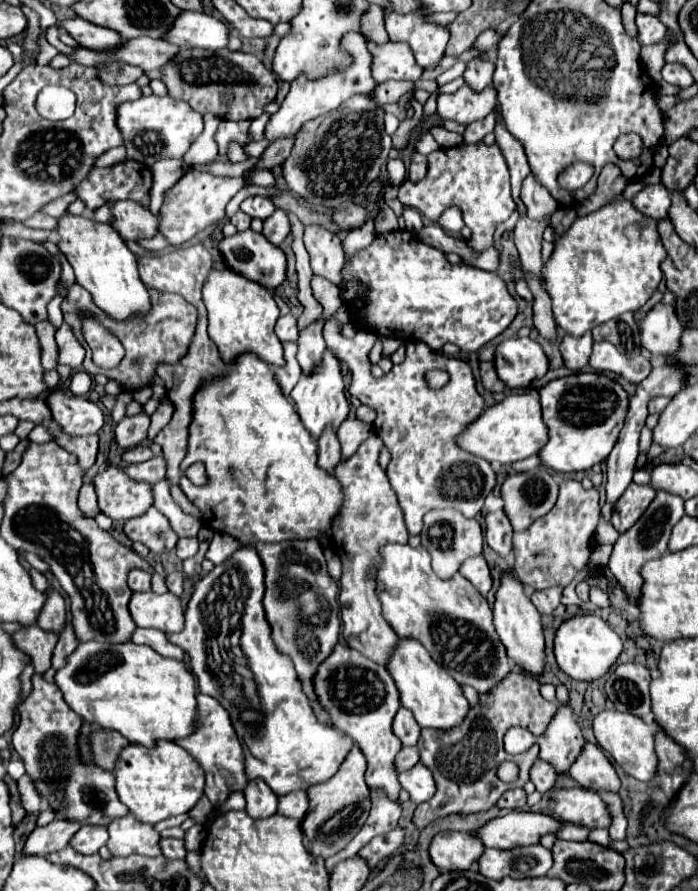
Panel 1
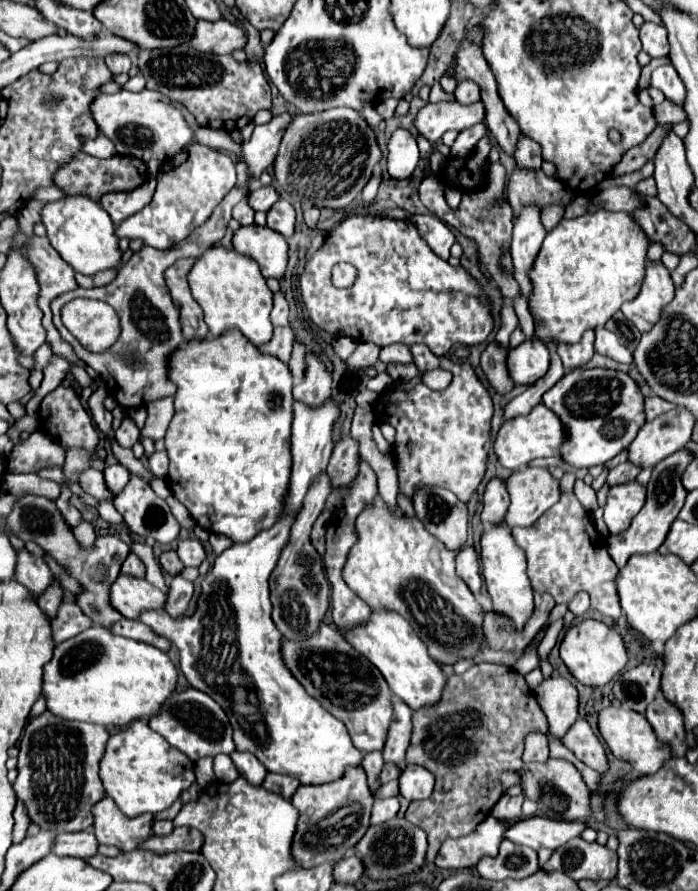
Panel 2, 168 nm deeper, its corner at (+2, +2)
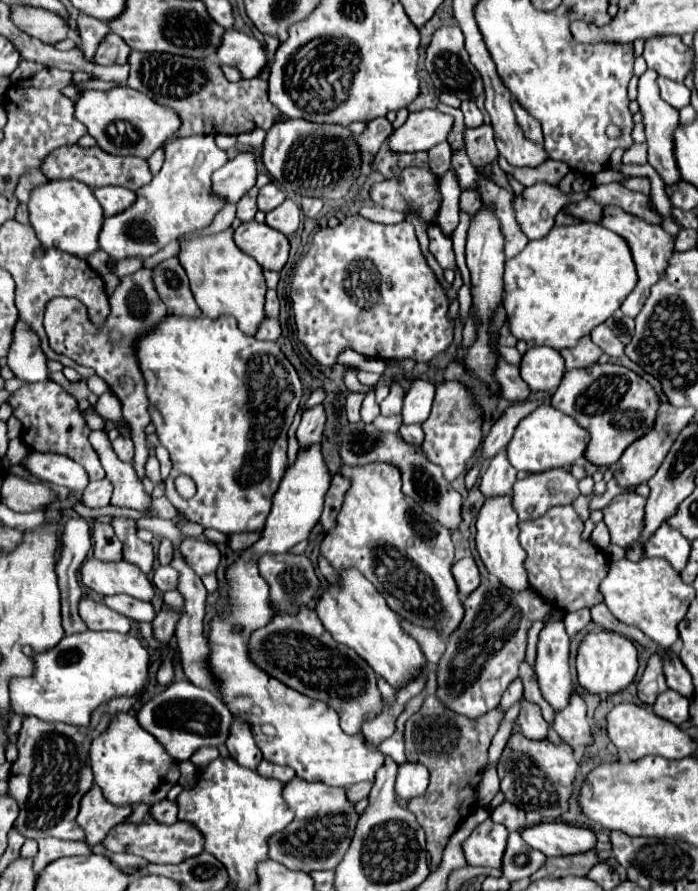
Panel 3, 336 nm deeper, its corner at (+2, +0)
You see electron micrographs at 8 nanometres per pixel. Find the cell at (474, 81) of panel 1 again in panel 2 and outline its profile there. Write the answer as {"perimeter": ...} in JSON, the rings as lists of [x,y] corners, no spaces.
{"perimeter":[[[462,80],[462,82],[456,86],[454,96],[456,96],[456,100],[462,102],[462,104],[472,104],[472,102],[480,100],[480,90],[478,90],[476,82],[472,82],[472,80]]]}

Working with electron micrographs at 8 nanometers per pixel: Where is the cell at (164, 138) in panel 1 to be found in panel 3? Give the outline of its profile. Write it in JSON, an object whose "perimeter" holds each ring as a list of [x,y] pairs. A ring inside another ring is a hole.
{"perimeter":[[[116,86],[110,90],[82,90],[76,98],[74,114],[76,120],[88,128],[88,134],[102,150],[122,156],[148,158],[180,128],[180,118],[172,108],[164,108],[128,86]],[[110,126],[116,128],[114,136],[108,132]]]}

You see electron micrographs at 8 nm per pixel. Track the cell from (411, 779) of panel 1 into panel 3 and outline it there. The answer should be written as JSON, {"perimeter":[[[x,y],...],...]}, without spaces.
{"perimeter":[[[414,762],[398,764],[394,788],[396,788],[396,794],[404,800],[422,796],[428,788],[428,770],[422,764],[414,764]]]}

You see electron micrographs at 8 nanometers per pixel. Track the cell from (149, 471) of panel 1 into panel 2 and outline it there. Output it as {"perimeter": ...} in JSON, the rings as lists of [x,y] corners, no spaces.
{"perimeter":[[[112,464],[104,470],[104,478],[106,478],[106,484],[110,490],[114,490],[114,494],[118,494],[120,490],[124,490],[124,486],[128,484],[128,478],[130,478],[130,472],[128,468],[124,468],[122,464]]]}

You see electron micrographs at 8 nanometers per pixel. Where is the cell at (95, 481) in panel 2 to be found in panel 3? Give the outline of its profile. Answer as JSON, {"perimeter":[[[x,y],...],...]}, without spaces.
{"perimeter":[[[30,452],[24,458],[22,468],[30,476],[50,482],[54,486],[64,486],[78,492],[88,486],[88,474],[84,472],[84,468],[80,468],[80,464],[76,464],[68,456],[52,452]]]}

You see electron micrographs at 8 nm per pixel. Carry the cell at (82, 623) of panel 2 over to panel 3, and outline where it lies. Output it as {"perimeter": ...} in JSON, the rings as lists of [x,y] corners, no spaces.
{"perimeter":[[[70,518],[60,538],[62,554],[56,564],[56,574],[62,592],[62,626],[66,634],[76,634],[86,630],[84,622],[78,616],[78,602],[82,598],[78,570],[90,550],[90,528],[82,518]]]}

